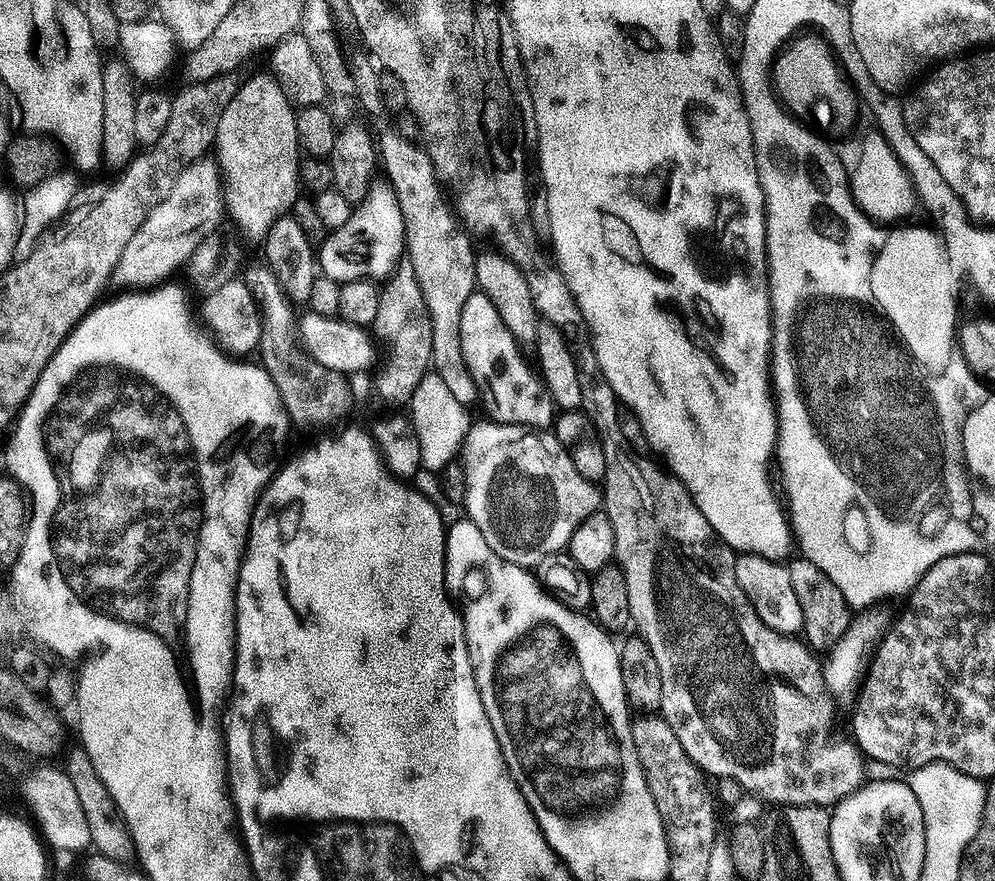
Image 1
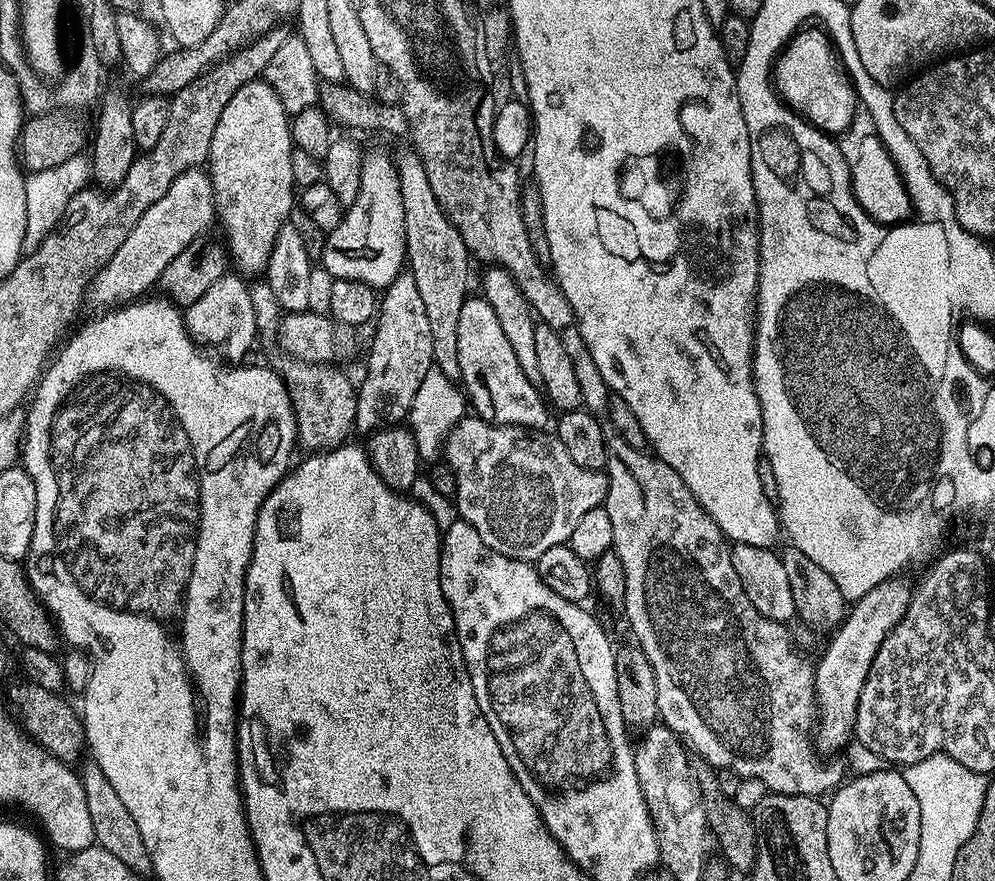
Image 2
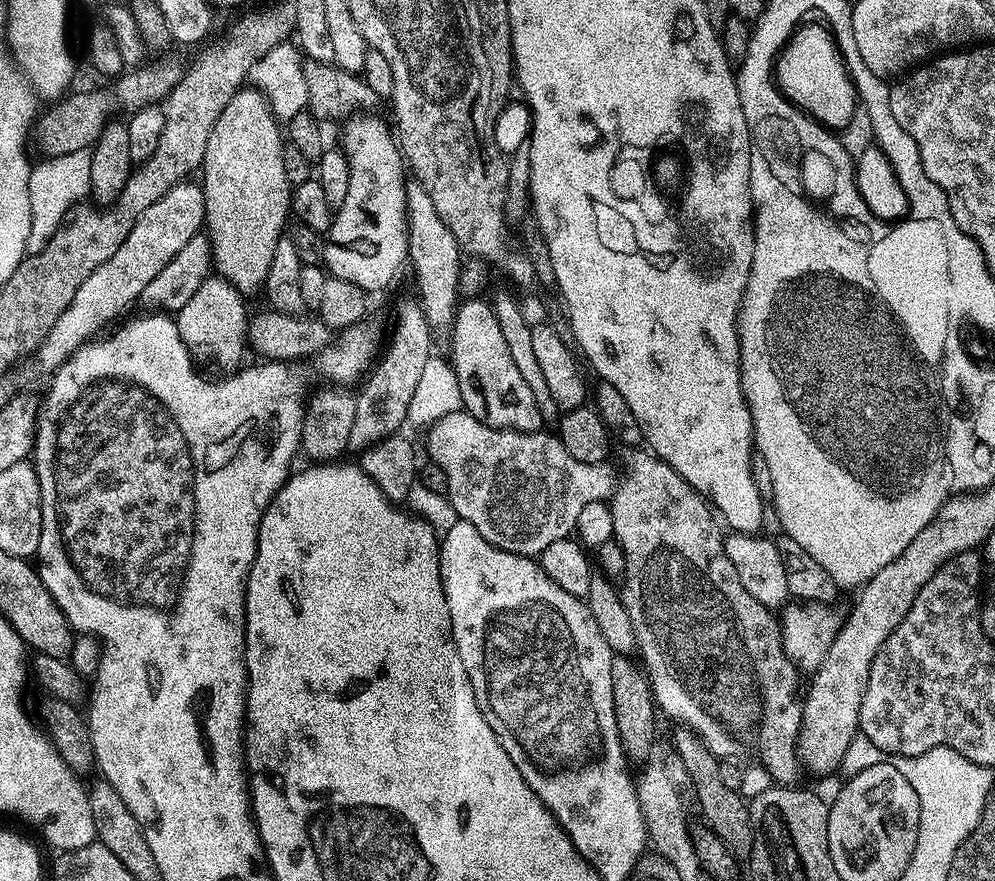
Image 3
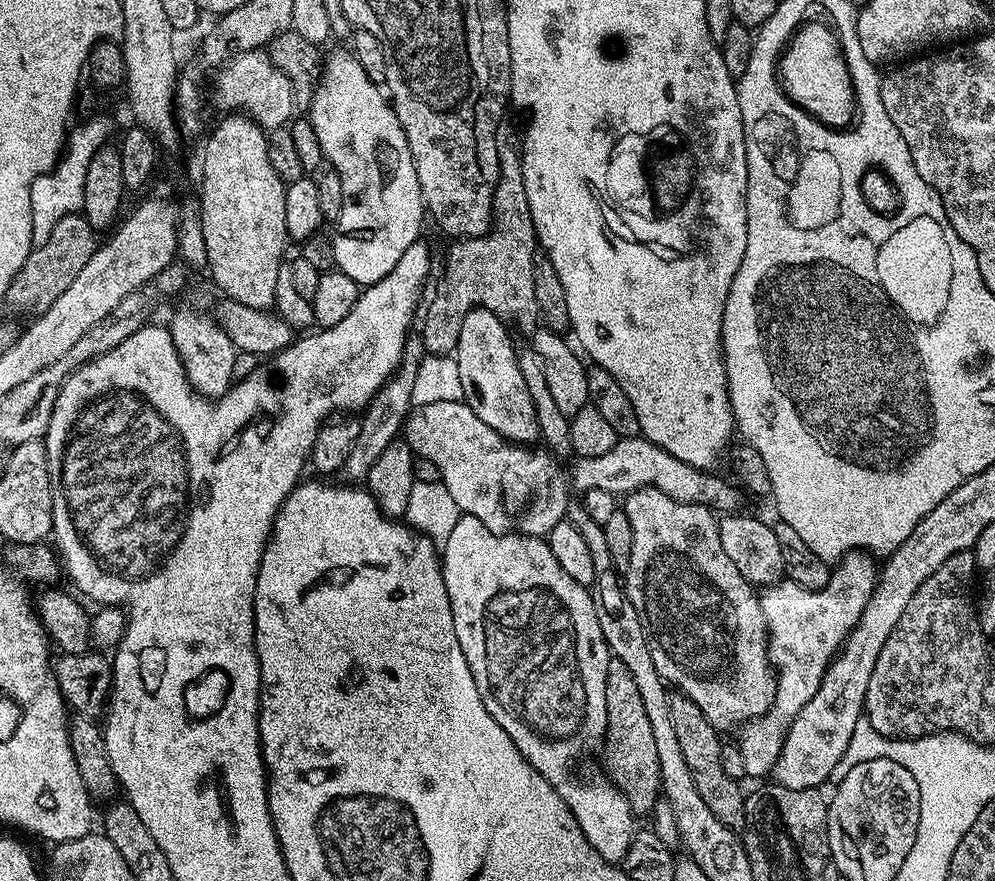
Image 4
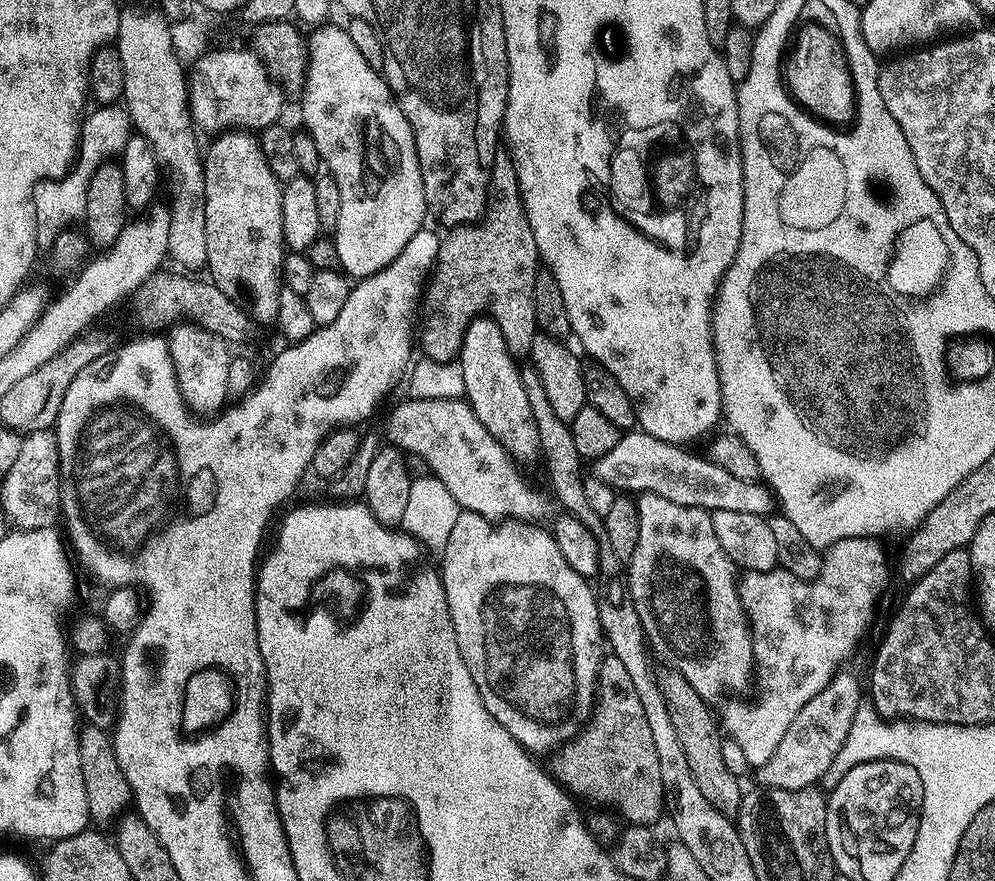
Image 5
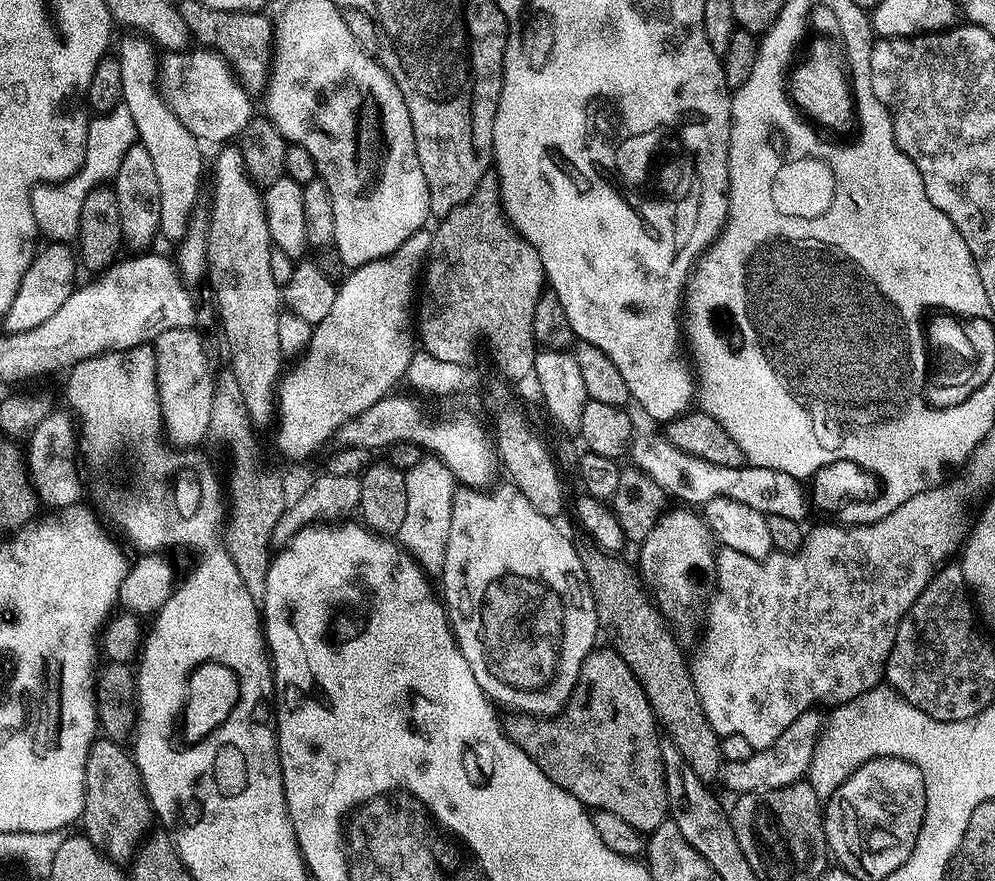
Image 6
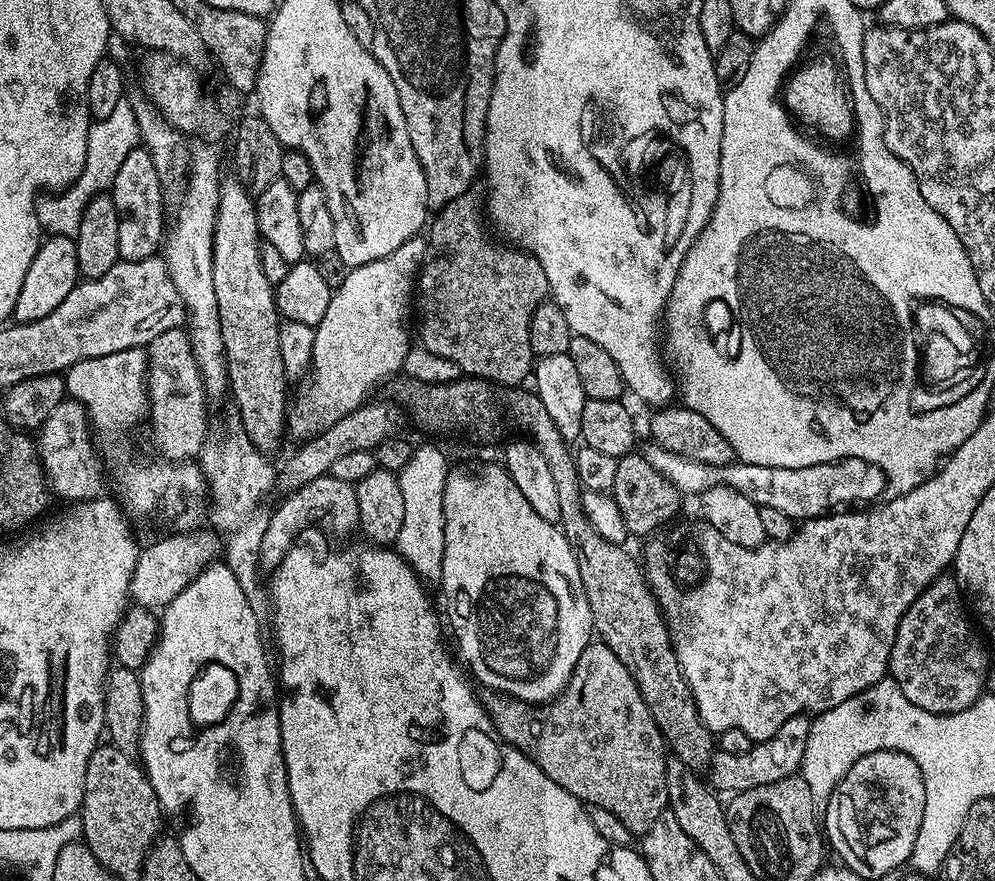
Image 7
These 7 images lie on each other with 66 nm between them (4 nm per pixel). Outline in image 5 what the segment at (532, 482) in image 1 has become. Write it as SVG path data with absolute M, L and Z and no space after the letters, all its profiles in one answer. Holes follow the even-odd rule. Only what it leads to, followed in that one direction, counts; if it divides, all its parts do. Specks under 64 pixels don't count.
M404 398L404 401L393 410L384 424L384 432L388 435L387 443L399 448L405 454L418 454L418 458L426 458L428 472L438 477L442 486L454 494L456 503L466 512L474 512L485 516L487 520L502 522L507 518L517 518L526 522L537 519L536 515L543 510L544 504L536 492L528 489L526 481L520 477L521 469L508 451L478 422L474 410L467 399L451 400L417 400ZM628 430L621 435L610 454L602 454L602 458L595 460L594 474L621 493L653 492L655 496L678 502L678 506L707 508L711 513L718 510L738 510L741 514L758 514L765 518L773 515L774 493L767 484L759 479L743 481L742 478L734 478L729 471L715 465L703 455L695 456L688 451L692 450L662 442L639 430Z

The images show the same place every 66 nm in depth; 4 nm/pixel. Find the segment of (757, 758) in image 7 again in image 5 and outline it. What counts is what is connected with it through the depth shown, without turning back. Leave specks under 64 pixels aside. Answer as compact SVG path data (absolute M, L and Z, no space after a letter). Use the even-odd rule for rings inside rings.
M837 674L822 691L810 698L810 702L806 702L806 706L802 706L802 710L798 710L794 722L790 722L790 730L786 730L782 742L778 742L778 750L755 769L756 780L760 783L757 785L764 790L802 790L819 785L846 740L850 722L861 702L859 682L852 676Z

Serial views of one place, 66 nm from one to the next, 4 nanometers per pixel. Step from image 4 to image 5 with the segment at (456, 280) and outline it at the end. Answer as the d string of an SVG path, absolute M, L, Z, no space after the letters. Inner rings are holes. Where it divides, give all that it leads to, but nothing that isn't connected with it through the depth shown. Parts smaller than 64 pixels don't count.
M497 151L494 158L494 166L490 174L490 182L488 183L488 204L484 209L484 214L475 222L468 224L460 224L457 228L449 228L443 233L440 245L438 246L438 254L436 255L436 263L433 264L431 273L426 281L426 287L422 292L422 307L418 312L418 348L420 348L425 357L432 359L434 362L446 363L455 361L460 355L460 347L464 341L466 330L470 326L470 322L487 314L491 319L495 320L496 324L502 330L502 338L506 342L508 352L513 358L527 357L532 351L532 343L538 335L536 327L536 307L534 306L534 278L538 269L541 267L542 261L540 251L534 242L534 230L530 230L530 222L524 213L524 203L520 198L520 187L516 181L516 175L512 169L512 157L507 151Z

